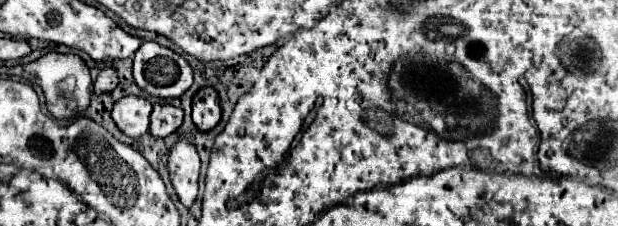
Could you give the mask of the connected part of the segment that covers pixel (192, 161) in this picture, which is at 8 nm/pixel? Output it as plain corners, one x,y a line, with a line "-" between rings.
185,139
177,141
177,145
171,149
167,167
179,201
185,207
191,207
199,191
199,155
195,147

